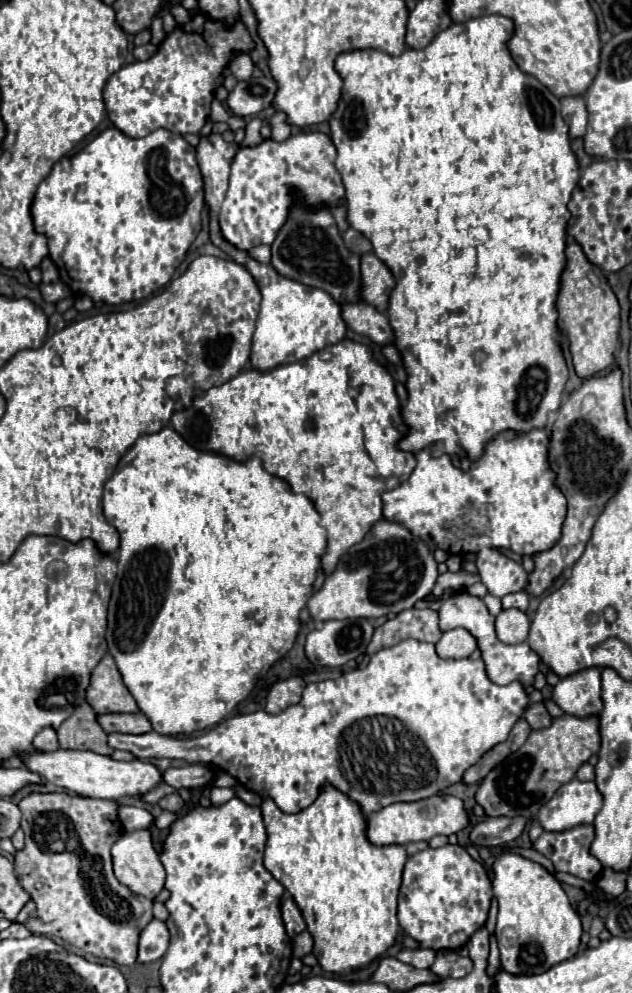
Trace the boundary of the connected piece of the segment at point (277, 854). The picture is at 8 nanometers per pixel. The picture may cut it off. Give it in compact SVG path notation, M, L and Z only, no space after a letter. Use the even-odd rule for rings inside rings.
M324 783L316 801L300 813L288 815L280 811L270 797L262 801L260 809L268 833L264 867L286 887L300 907L308 931L314 937L314 955L322 969L344 975L366 967L372 959L380 957L390 945L394 945L398 935L396 899L406 863L406 849L402 845L372 845L366 837L366 817L360 805L330 783Z

